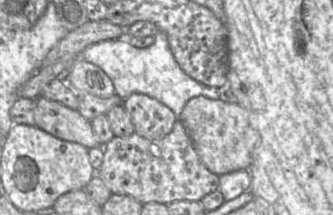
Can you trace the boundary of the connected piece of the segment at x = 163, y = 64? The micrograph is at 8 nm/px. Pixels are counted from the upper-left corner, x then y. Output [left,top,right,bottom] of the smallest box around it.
[80,31,236,118]

